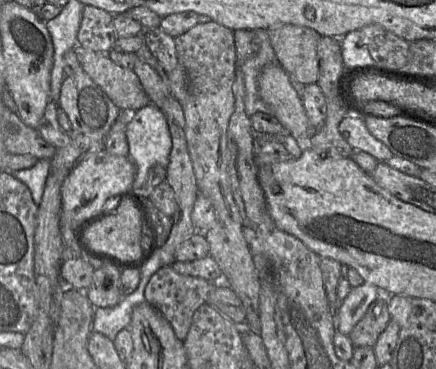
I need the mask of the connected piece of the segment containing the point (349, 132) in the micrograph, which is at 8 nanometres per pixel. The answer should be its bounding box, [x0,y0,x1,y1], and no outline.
[339,112,393,162]

